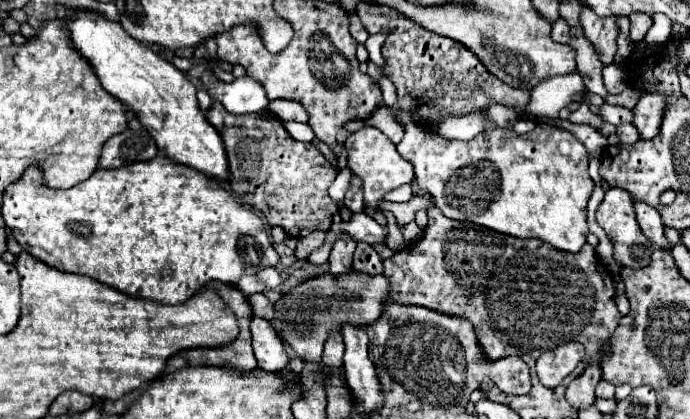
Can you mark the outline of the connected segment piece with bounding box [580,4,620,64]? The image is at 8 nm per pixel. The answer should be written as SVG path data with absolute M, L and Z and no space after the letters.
M582 4L580 24L582 24L584 36L600 50L602 64L610 64L616 54L616 38L620 34L616 18L600 18L598 14L592 14L592 10L588 10Z

